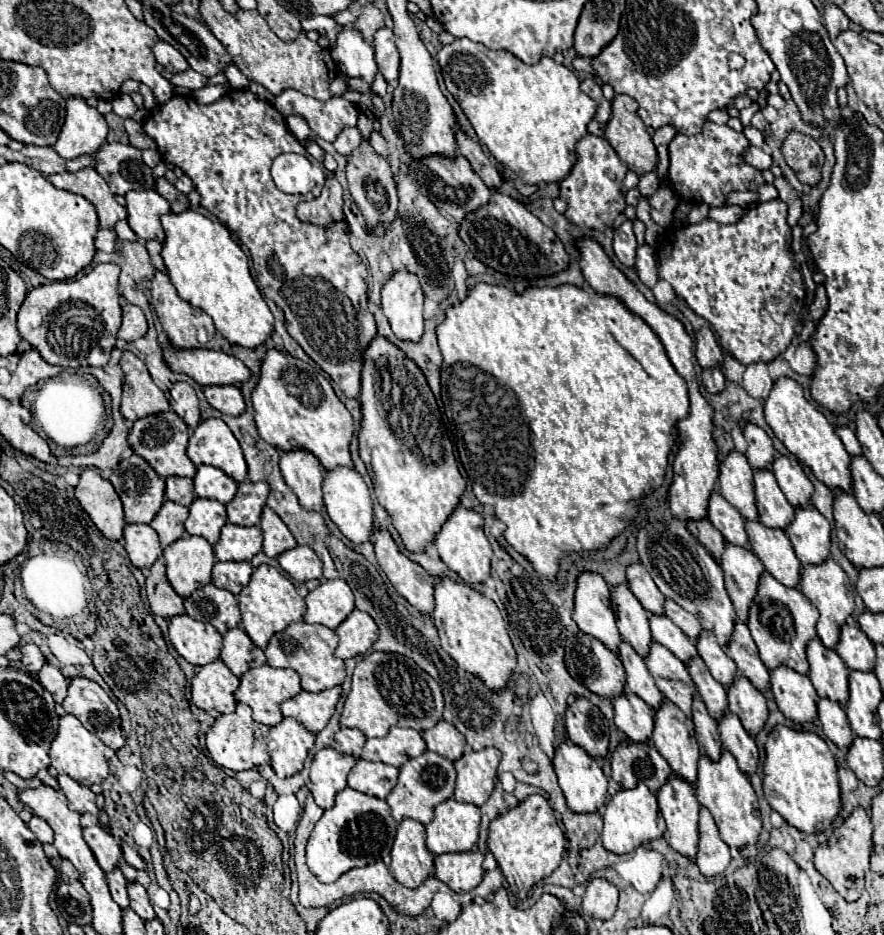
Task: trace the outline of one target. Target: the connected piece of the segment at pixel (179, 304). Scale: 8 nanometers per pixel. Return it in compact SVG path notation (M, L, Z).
M157 271L157 275L151 279L151 305L159 317L159 323L165 331L165 335L169 337L171 345L177 349L195 349L195 347L203 347L203 349L215 349L219 351L223 347L223 337L219 335L219 331L215 329L211 317L207 313L203 313L201 309L193 309L187 301L183 301L173 283L169 281L169 277L161 271Z

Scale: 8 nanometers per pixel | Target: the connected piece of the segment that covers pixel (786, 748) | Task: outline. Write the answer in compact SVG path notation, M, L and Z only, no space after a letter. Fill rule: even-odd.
M777 727L773 735L769 735L767 745L765 745L767 757L763 765L763 791L765 799L775 809L789 825L803 833L819 833L825 831L837 813L841 811L841 793L839 793L839 779L837 779L837 761L833 759L827 743L815 735L815 733L803 733L803 731L793 731L789 727Z

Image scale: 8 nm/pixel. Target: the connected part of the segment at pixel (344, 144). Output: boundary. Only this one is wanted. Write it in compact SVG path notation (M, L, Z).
M345 127L345 131L341 131L337 141L333 143L335 151L343 157L349 157L359 145L361 145L361 133L357 127Z

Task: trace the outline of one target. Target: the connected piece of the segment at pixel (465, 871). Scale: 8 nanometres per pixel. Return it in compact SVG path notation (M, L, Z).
M473 849L467 853L449 853L435 857L435 877L455 893L469 893L483 879L483 855Z

